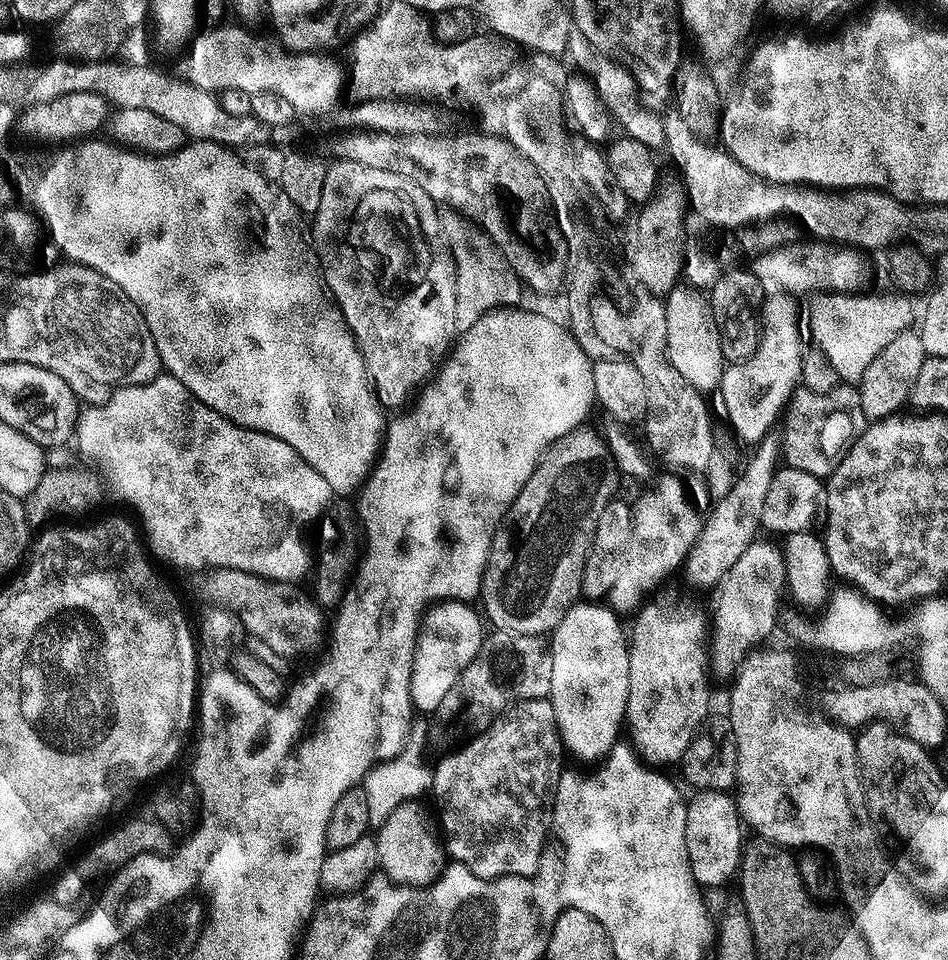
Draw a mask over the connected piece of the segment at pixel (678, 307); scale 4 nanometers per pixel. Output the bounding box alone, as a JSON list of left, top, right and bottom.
[665,286,726,394]

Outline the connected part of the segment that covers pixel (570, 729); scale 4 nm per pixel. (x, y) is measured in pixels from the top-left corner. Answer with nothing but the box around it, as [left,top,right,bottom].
[548,602,630,761]

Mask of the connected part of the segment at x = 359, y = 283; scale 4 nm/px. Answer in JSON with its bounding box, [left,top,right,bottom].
[310,166,458,410]

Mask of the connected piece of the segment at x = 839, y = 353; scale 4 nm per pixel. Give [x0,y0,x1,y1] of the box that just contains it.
[808,290,913,382]

